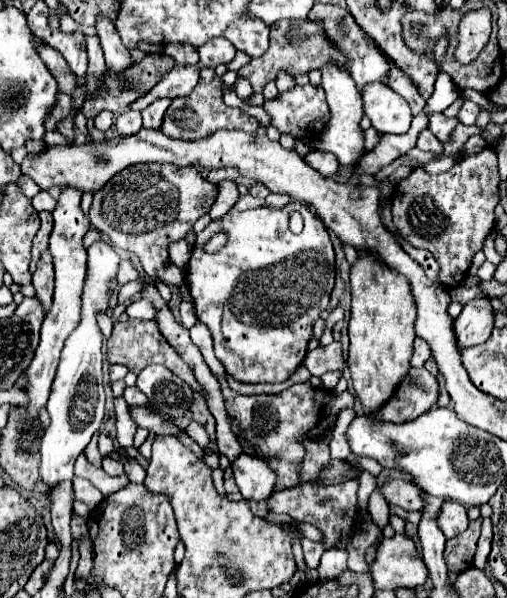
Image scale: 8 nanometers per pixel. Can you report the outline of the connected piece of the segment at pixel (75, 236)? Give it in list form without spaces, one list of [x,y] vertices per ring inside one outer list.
[[[64,188],[58,200],[54,216],[54,230],[50,236],[50,254],[56,270],[56,290],[54,290],[54,306],[44,318],[42,332],[40,332],[40,344],[36,348],[34,360],[28,374],[28,390],[22,390],[28,396],[28,404],[22,406],[26,410],[26,424],[28,428],[22,430],[18,446],[24,452],[38,452],[40,448],[40,430],[34,424],[38,420],[40,410],[44,408],[44,402],[48,402],[48,390],[52,386],[52,374],[56,374],[56,362],[60,362],[60,350],[64,348],[64,338],[72,334],[72,330],[80,324],[80,294],[84,288],[84,276],[86,276],[86,248],[82,246],[82,238],[90,228],[88,218],[80,210],[80,192],[76,188]]]

